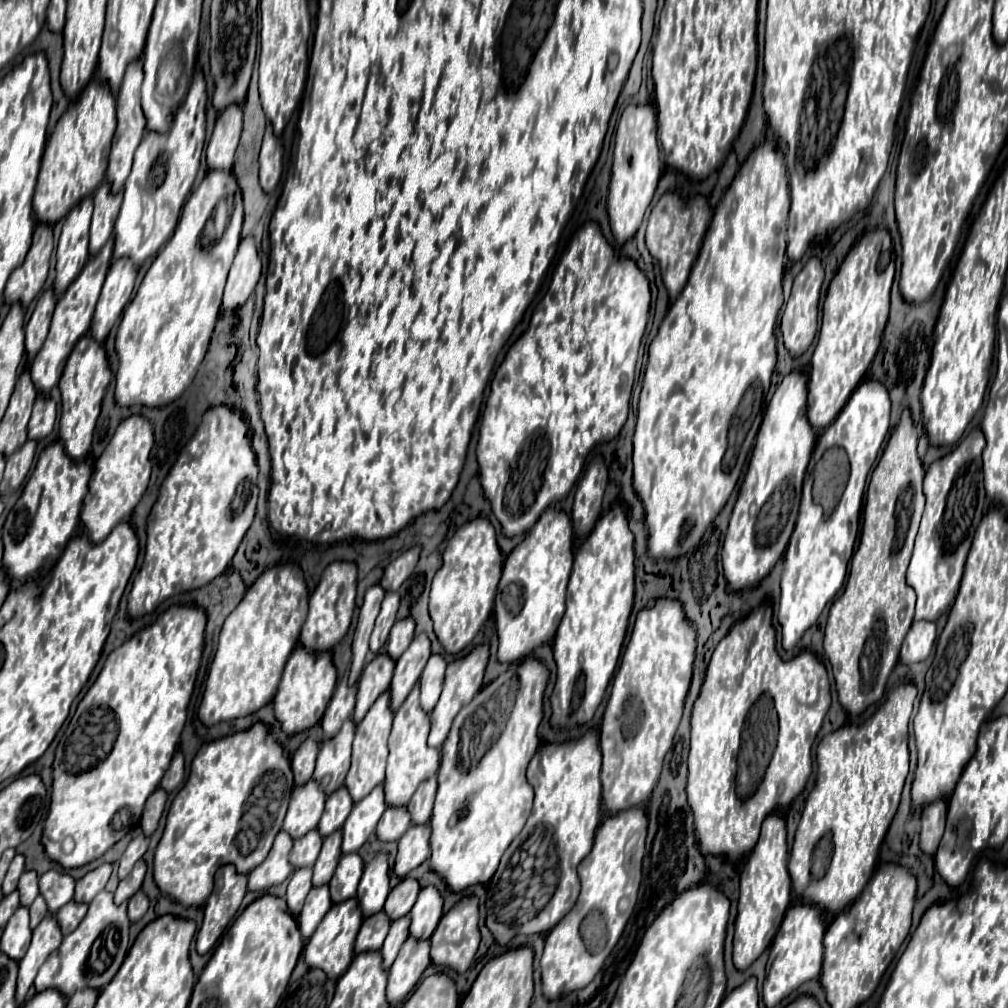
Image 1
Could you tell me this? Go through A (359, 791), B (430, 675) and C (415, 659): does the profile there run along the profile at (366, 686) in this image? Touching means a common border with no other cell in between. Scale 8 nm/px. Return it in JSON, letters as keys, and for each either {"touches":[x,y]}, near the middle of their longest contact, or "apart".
{"A":{"touches":[370,707]},"B":"apart","C":{"touches":[392,676]}}

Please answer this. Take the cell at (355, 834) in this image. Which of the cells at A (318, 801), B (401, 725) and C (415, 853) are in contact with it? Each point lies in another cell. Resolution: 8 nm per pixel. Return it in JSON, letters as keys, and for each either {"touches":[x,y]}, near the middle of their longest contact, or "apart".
{"A":"apart","B":{"touches":[384,795]},"C":"apart"}

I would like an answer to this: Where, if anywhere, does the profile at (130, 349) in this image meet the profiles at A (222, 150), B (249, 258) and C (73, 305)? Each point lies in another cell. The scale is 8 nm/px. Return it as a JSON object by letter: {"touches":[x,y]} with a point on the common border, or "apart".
{"A":{"touches":[221,169]},"B":{"touches":[228,273]},"C":"apart"}

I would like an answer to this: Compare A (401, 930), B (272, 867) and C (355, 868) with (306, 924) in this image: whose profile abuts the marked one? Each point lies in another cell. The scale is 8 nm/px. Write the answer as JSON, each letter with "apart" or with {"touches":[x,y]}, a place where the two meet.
{"A":"apart","B":"apart","C":{"touches":[330,895]}}

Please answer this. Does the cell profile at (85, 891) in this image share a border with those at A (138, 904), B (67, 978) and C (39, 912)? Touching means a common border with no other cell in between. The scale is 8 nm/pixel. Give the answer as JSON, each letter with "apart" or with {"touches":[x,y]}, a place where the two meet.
{"A":"apart","B":{"touches":[96,895]},"C":"apart"}

